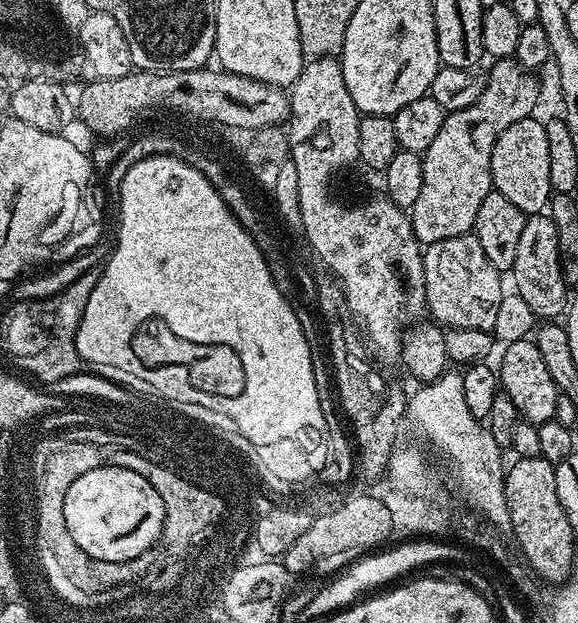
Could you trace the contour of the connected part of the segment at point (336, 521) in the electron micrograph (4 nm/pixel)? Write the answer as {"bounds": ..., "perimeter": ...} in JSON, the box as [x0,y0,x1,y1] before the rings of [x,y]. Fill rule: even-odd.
{"bounds":[281,495,392,577],"perimeter":[[[355,495],[351,499],[350,496],[344,498],[339,508],[316,514],[309,529],[305,529],[305,533],[295,544],[289,545],[281,562],[293,577],[307,575],[310,571],[320,571],[326,577],[331,577],[382,548],[386,544],[383,542],[392,538],[392,535],[390,511],[382,498]]]}

